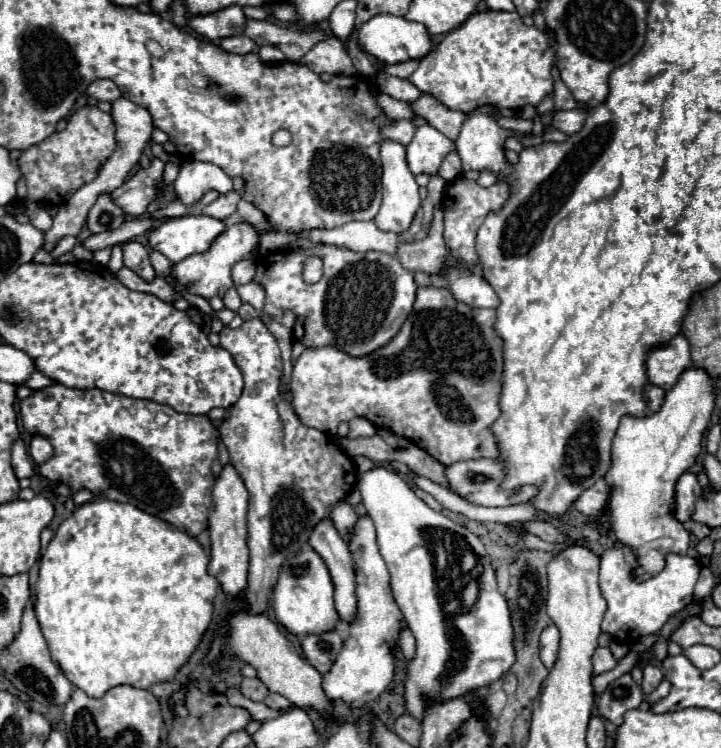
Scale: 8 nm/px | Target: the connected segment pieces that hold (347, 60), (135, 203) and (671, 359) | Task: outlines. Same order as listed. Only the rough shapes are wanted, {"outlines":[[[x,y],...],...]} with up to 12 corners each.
{"outlines":[[[336,36],[318,42],[300,62],[316,74],[358,74]],[[164,162],[134,172],[112,192],[130,216],[144,216],[162,190]],[[682,334],[652,346],[648,382],[670,390],[692,364]]]}

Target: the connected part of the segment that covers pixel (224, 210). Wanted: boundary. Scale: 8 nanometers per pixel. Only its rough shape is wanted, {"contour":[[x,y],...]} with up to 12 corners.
{"contour":[[232,190],[204,206],[202,214],[226,220],[236,214],[240,192]]}

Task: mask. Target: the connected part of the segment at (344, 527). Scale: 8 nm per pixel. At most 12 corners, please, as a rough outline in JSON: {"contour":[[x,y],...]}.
{"contour":[[340,500],[330,518],[348,542],[350,528],[356,522],[354,508]]}

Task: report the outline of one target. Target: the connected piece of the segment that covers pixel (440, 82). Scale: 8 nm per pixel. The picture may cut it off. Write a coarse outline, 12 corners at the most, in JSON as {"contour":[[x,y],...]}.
{"contour":[[474,12],[410,82],[450,110],[552,94],[554,50],[516,12]]}

